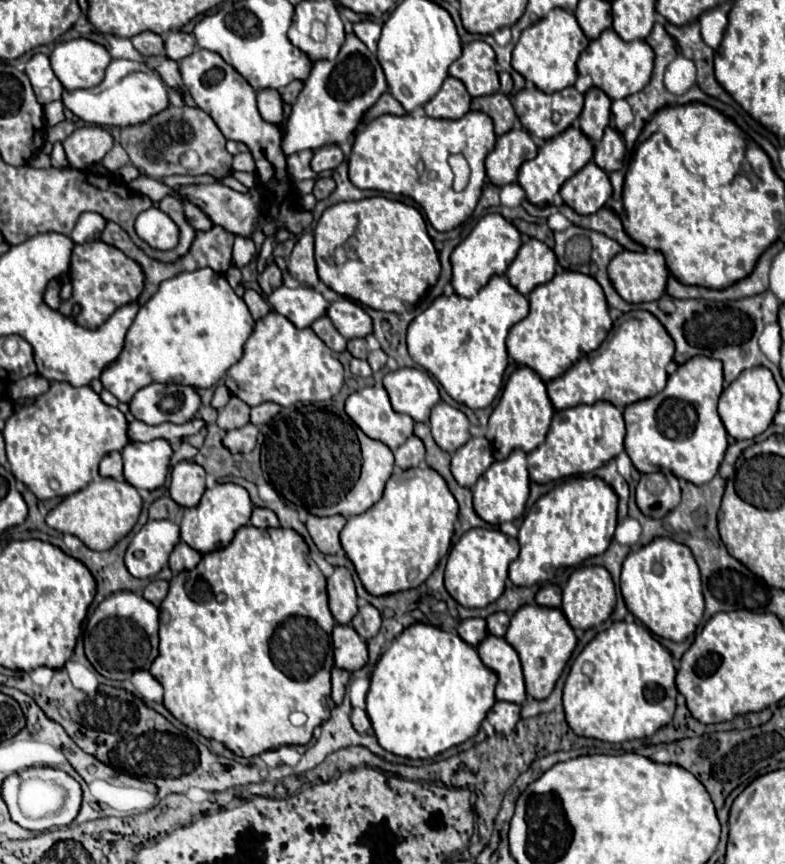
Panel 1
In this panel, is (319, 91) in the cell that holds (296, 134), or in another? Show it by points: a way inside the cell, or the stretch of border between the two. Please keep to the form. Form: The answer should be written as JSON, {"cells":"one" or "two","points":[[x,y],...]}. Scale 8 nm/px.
{"cells":"one","points":[[306,113]]}

